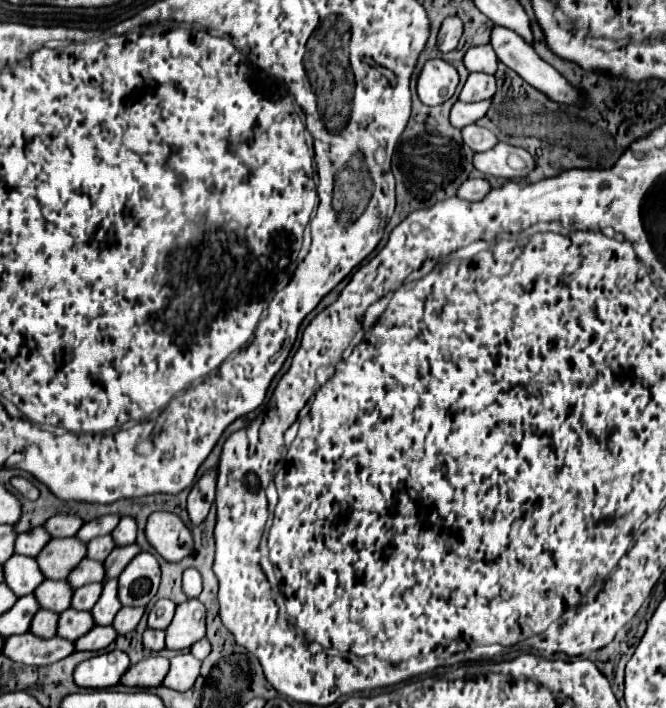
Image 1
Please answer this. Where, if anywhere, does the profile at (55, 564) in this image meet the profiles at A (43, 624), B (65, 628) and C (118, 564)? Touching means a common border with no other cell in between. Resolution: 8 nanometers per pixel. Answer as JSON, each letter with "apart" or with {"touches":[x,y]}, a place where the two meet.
{"A":"apart","B":"apart","C":"apart"}

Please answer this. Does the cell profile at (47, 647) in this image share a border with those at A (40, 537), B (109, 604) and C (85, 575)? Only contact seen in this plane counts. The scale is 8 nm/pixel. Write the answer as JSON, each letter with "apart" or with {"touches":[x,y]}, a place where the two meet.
{"A":"apart","B":"apart","C":"apart"}

